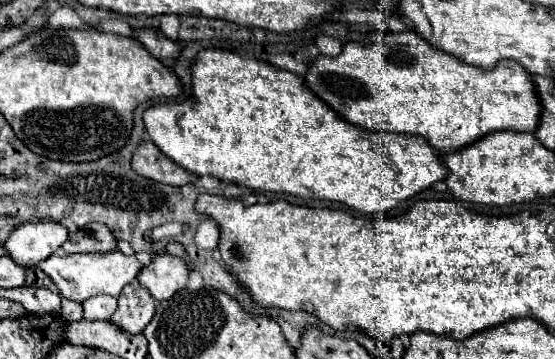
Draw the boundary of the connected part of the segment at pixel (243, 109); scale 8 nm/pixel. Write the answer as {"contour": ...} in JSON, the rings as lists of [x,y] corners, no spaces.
{"contour":[[[207,49],[197,55],[197,61],[193,65],[193,97],[179,101],[179,103],[163,103],[163,105],[153,105],[143,113],[143,121],[147,127],[147,133],[151,141],[167,155],[173,157],[173,161],[187,171],[195,175],[213,175],[217,179],[227,179],[237,185],[245,185],[255,191],[273,191],[273,193],[289,193],[295,197],[305,197],[305,199],[327,199],[327,201],[339,201],[355,211],[361,213],[379,213],[379,211],[389,211],[393,209],[399,201],[405,201],[425,189],[429,189],[433,183],[443,181],[447,177],[447,167],[443,165],[441,157],[433,147],[429,145],[427,139],[417,137],[417,135],[401,135],[401,133],[387,133],[387,131],[367,131],[363,127],[357,127],[353,123],[347,123],[341,115],[337,115],[323,99],[319,99],[309,87],[305,87],[305,81],[301,75],[283,71],[267,61],[259,61],[253,57],[241,57],[231,51],[221,51],[221,49]]]}

